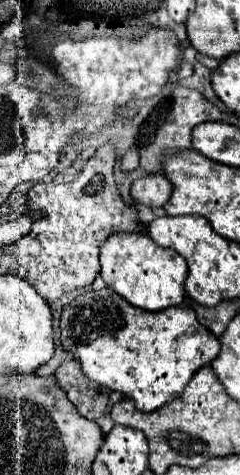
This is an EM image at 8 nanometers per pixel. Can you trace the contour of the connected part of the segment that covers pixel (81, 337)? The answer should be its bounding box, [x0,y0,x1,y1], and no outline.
[62,287,220,411]

